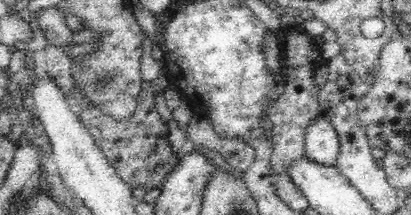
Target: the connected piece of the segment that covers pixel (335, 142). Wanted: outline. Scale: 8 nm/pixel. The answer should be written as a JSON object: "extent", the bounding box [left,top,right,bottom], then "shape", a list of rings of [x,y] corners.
{"extent":[305,115,341,166],"shape":[[[319,115],[305,135],[305,155],[318,163],[336,166],[341,153],[341,140],[332,119]]]}

